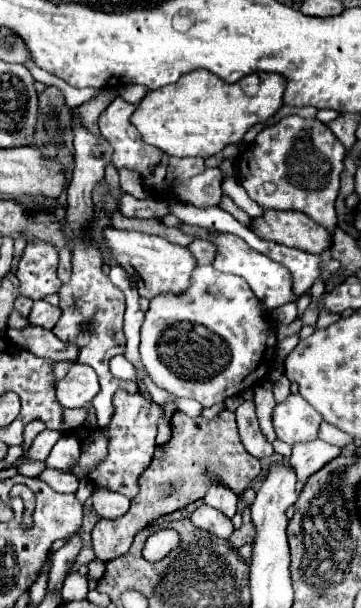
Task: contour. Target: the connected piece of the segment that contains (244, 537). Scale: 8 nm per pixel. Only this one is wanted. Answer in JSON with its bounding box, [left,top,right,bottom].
[228,508,252,548]

